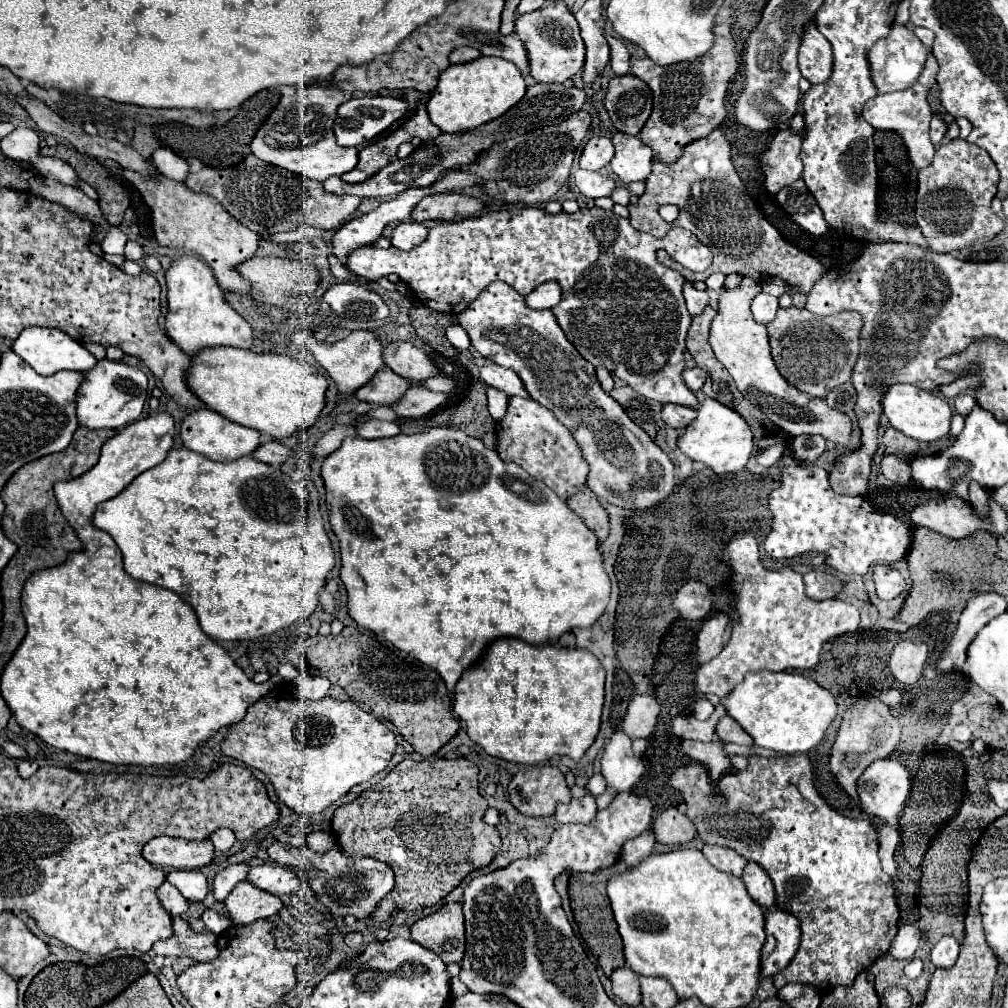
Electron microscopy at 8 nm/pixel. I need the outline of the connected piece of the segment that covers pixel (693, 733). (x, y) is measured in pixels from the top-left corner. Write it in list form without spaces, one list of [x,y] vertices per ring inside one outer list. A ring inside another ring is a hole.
[[[718,704],[714,714],[704,722],[692,718],[691,715],[677,715],[672,721],[672,731],[682,740],[686,740],[686,738],[690,738],[690,740],[710,740],[716,734],[714,726],[718,724],[718,720],[724,714],[726,714],[726,708],[722,708],[722,704]]]

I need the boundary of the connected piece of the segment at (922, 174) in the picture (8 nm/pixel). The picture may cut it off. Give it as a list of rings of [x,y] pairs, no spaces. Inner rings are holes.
[[[962,138],[942,144],[934,160],[918,172],[916,222],[928,240],[928,250],[948,254],[994,238],[1004,228],[1004,222],[990,208],[996,192],[998,168],[986,150]]]

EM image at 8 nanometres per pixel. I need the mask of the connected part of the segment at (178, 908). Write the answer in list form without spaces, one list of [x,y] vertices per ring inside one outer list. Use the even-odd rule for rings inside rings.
[[[164,882],[158,890],[158,900],[162,902],[162,906],[172,914],[172,916],[180,916],[188,910],[188,900],[182,898],[182,894],[170,884],[170,882]]]

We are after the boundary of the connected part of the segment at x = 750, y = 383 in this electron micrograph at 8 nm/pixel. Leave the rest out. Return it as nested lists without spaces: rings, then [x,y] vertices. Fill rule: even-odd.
[[[744,278],[738,288],[722,292],[720,304],[718,304],[718,316],[714,318],[710,328],[710,344],[716,358],[728,368],[738,390],[754,406],[758,406],[778,428],[782,428],[784,432],[792,436],[820,434],[826,440],[834,442],[836,446],[846,448],[852,438],[852,420],[846,414],[830,408],[826,400],[812,398],[806,392],[800,392],[794,386],[786,384],[786,380],[774,368],[766,326],[754,322],[750,312],[750,300],[758,292],[760,292],[760,284],[750,278]]]

